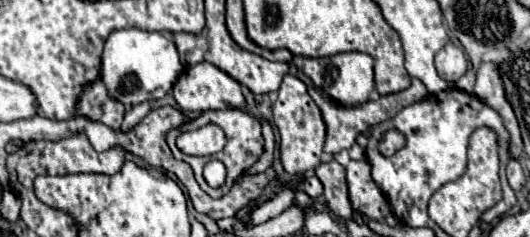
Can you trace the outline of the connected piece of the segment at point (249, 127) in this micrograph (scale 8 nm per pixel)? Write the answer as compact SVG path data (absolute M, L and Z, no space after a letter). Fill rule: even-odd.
M226 109L226 111L204 111L202 115L198 115L196 119L192 119L192 121L188 121L188 123L180 125L178 129L170 129L170 131L168 131L166 141L168 141L168 147L172 149L174 157L176 157L176 159L180 159L180 161L186 161L186 163L192 167L194 177L196 177L198 185L200 185L202 189L209 189L207 194L214 199L218 199L226 194L232 187L233 182L244 170L246 170L246 167L250 167L250 165L252 165L252 163L260 157L260 153L262 153L262 143L264 143L264 141L262 141L262 131L260 131L260 121L258 121L256 117L252 117L252 115L248 115L248 113L238 111L238 109ZM206 123L216 123L216 125L220 125L220 127L224 129L224 133L226 133L226 137L228 137L226 147L224 147L220 153L216 153L214 157L188 157L188 155L184 155L184 153L176 147L176 143L174 143L174 141L176 141L176 137L178 137L182 131L198 129L198 125L206 125ZM208 159L218 159L218 161L222 161L222 163L226 165L226 171L228 171L228 175L226 175L227 192L223 192L225 189L222 187L212 188L206 185L206 181L204 181L204 177L202 177L202 163L208 163Z

